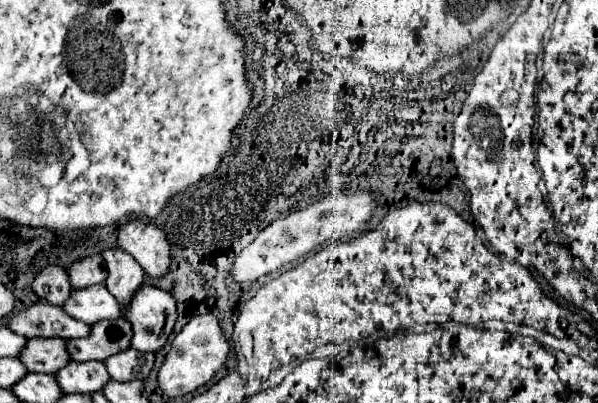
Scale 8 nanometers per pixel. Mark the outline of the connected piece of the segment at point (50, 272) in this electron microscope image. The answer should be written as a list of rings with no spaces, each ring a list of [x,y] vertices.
[[[45,266],[41,272],[35,274],[31,288],[41,300],[47,300],[55,306],[63,306],[71,292],[69,276],[61,266]]]

